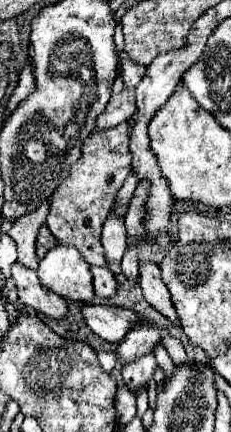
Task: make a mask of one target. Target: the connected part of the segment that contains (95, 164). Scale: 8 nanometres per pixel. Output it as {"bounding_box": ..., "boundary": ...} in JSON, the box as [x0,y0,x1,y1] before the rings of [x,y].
{"bounding_box":[46,123,132,265],"boundary":[[[120,123],[118,127],[92,133],[82,149],[82,157],[76,165],[72,165],[70,177],[62,181],[62,185],[50,197],[50,211],[46,217],[46,225],[50,233],[58,239],[60,245],[72,245],[80,251],[80,255],[90,265],[106,265],[102,257],[100,231],[106,221],[116,191],[122,187],[124,179],[132,173],[130,167],[132,153],[128,149],[128,123]]]}

